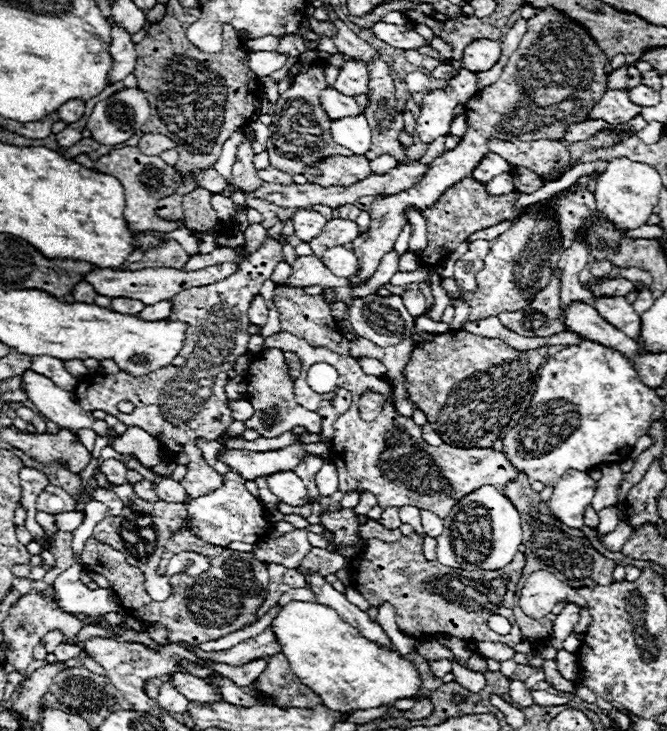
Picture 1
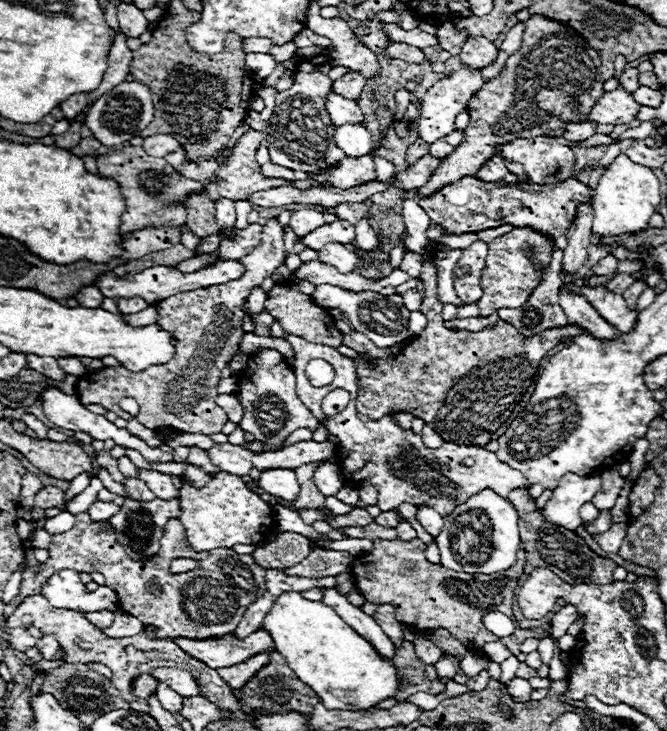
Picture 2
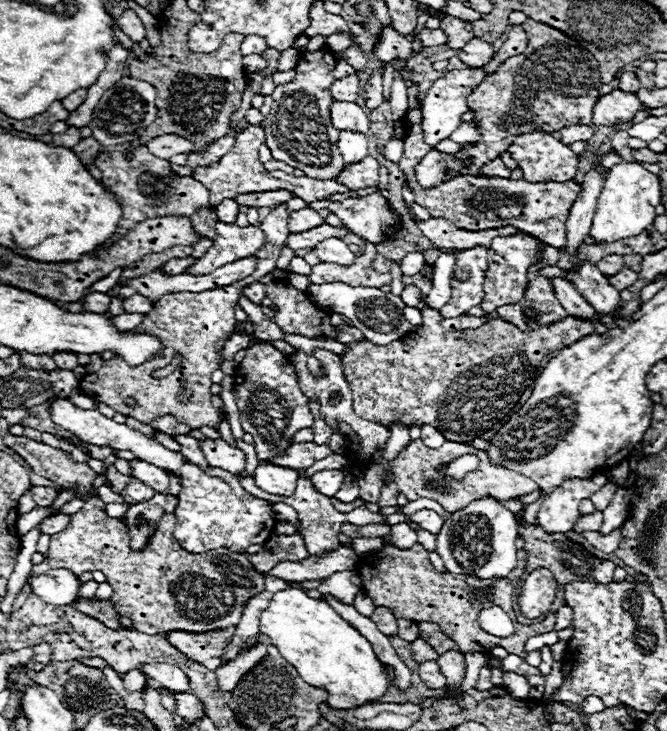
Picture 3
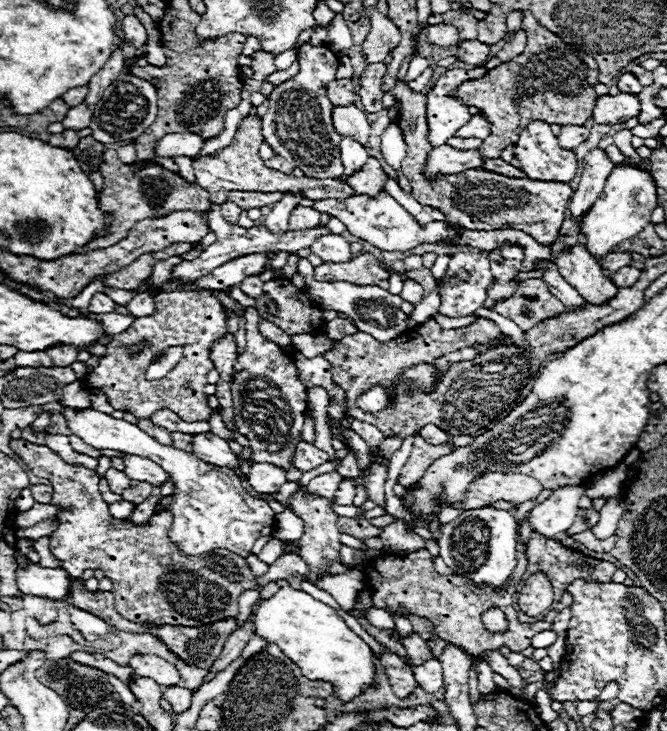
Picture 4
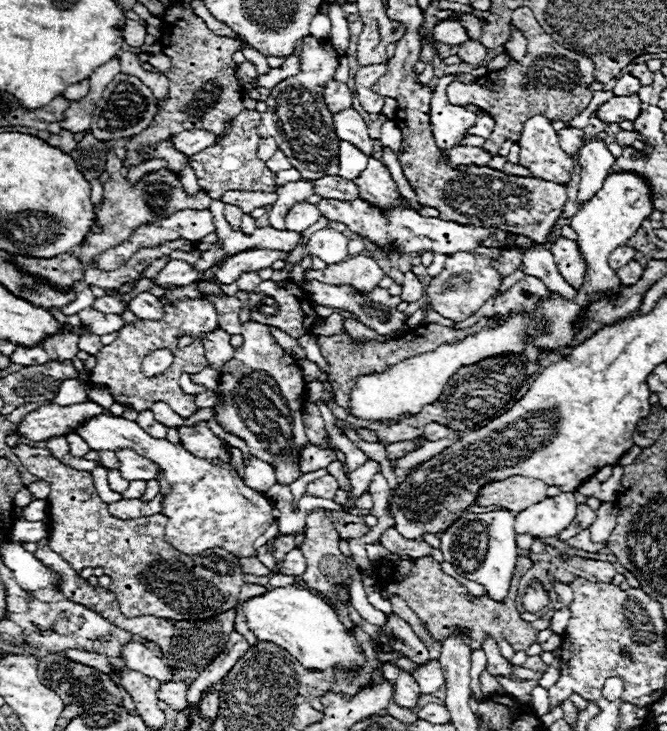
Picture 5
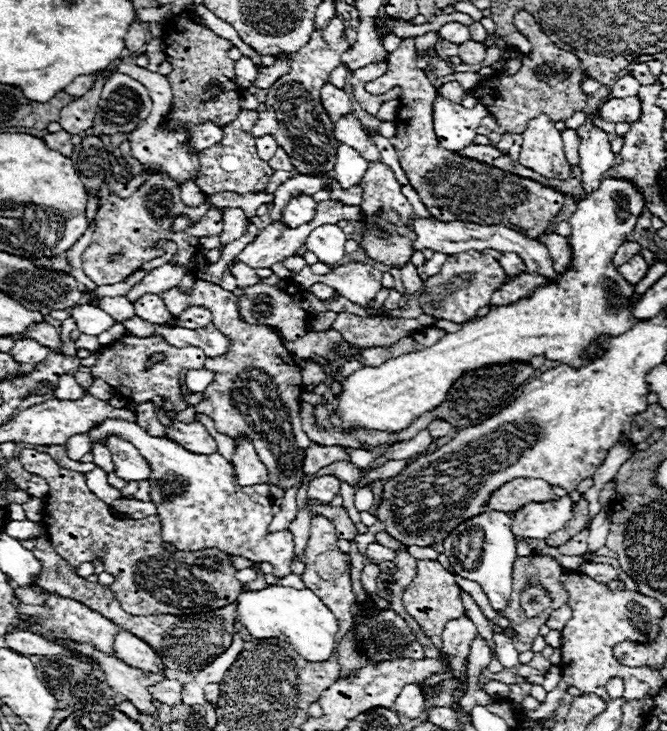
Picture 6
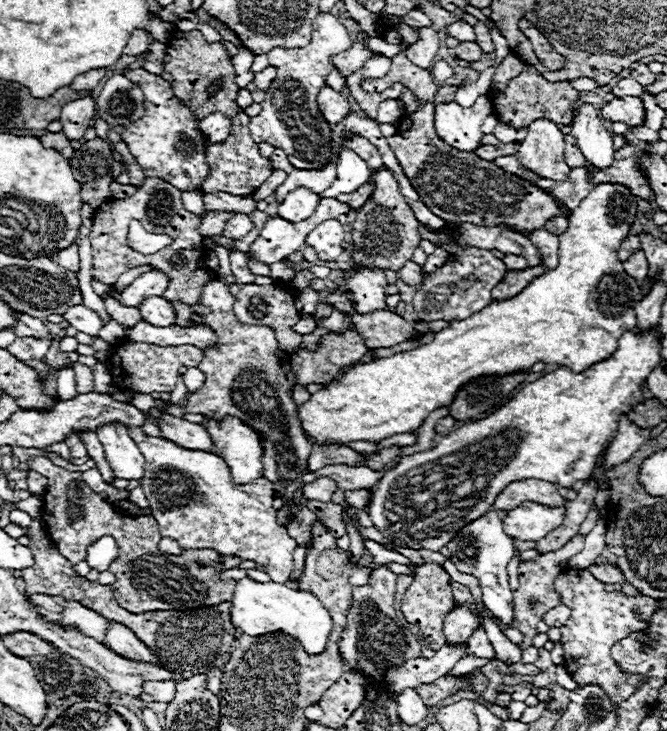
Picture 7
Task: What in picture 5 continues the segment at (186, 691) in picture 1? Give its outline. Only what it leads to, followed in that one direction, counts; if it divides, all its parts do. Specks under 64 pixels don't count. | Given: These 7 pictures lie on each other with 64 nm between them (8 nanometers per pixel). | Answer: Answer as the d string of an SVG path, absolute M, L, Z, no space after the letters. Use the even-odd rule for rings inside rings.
M132 640L132 642L124 644L120 650L122 650L122 660L126 662L128 668L146 672L146 676L154 676L160 682L172 680L170 668L164 664L160 652L156 648L152 648L150 644L146 644L142 640Z

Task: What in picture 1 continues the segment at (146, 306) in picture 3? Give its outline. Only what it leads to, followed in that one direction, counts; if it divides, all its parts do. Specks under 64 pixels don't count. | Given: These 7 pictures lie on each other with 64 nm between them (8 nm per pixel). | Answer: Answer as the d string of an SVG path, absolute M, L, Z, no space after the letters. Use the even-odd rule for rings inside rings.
M112 298L112 308L122 314L138 314L142 308L146 308L146 304L132 298Z

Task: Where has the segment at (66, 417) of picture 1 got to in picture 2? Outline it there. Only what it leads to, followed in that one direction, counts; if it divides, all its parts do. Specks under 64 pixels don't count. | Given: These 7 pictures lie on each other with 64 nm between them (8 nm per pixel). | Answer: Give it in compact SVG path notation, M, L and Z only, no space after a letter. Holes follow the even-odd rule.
M46 388L44 396L42 396L42 408L44 408L44 414L48 416L48 420L52 424L56 424L58 428L66 428L66 430L72 430L72 432L86 432L92 436L92 440L114 440L114 444L118 446L124 446L124 448L132 448L132 450L138 450L144 460L152 462L152 464L162 464L162 462L172 462L172 448L170 446L156 446L156 448L150 448L142 438L138 436L132 436L126 428L118 428L114 422L106 420L104 416L100 414L94 414L90 410L86 410L76 396L66 396L64 392L58 392L56 388Z

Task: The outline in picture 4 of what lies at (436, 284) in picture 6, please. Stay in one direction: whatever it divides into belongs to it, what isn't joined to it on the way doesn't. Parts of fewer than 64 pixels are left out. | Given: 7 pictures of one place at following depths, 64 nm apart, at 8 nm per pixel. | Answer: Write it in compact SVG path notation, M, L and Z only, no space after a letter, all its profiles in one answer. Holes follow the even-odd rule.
M456 252L450 258L448 270L440 282L440 308L438 312L448 318L462 318L474 314L478 308L484 306L488 298L488 288L492 286L494 276L490 270L490 260L484 252Z

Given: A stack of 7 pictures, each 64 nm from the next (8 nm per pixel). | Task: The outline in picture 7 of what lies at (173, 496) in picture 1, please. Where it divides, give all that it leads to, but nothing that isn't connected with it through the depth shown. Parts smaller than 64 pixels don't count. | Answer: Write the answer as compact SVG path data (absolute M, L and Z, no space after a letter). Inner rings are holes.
M106 422L96 428L96 434L102 442L106 462L110 464L114 478L126 480L142 480L144 476L144 456L138 444L130 438L128 428L118 422Z

